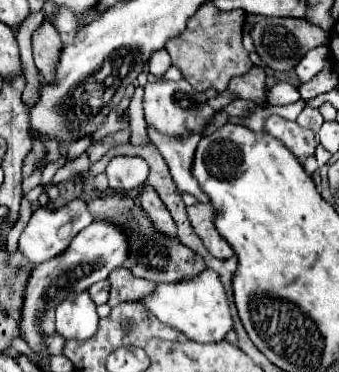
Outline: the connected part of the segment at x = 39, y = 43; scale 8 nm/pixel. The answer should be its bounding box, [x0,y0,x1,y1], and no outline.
[32,22,64,82]

